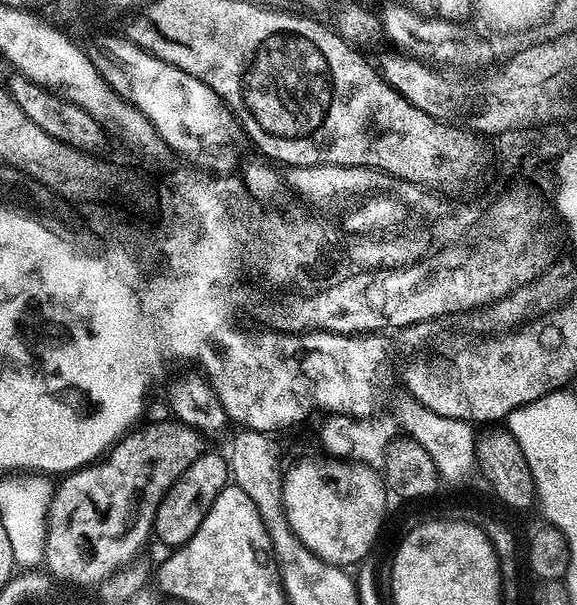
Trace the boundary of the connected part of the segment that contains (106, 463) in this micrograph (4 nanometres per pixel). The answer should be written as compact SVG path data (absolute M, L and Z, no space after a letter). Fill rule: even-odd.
M148 420L137 425L95 464L59 479L60 486L58 482L48 509L44 545L44 562L53 579L98 585L104 574L119 570L137 557L136 552L153 533L164 493L206 450L201 431L179 420L168 421Z

